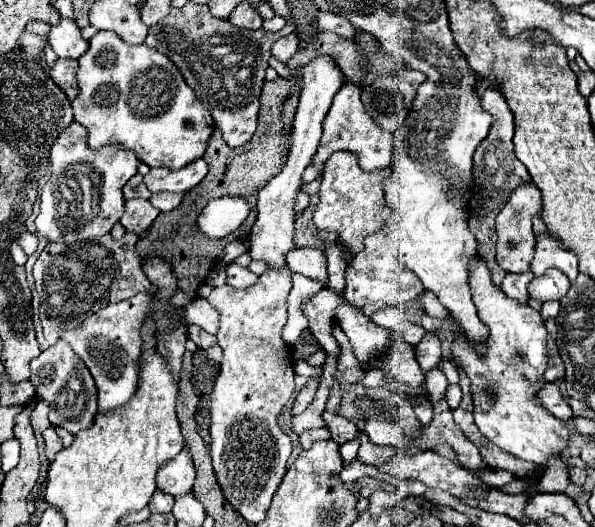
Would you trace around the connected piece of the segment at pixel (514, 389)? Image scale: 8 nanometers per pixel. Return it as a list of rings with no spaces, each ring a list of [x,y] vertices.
[[[475,258],[469,264],[469,270],[473,302],[479,310],[479,318],[485,326],[489,326],[491,334],[487,340],[487,352],[481,356],[479,352],[473,352],[465,336],[457,332],[451,362],[465,368],[471,380],[475,424],[487,440],[497,444],[507,454],[547,468],[551,456],[561,456],[565,450],[569,450],[569,432],[563,420],[555,418],[537,402],[537,394],[545,386],[543,372],[549,362],[545,324],[539,312],[535,312],[531,306],[517,304],[517,300],[509,300],[499,288],[495,288],[485,260]]]

